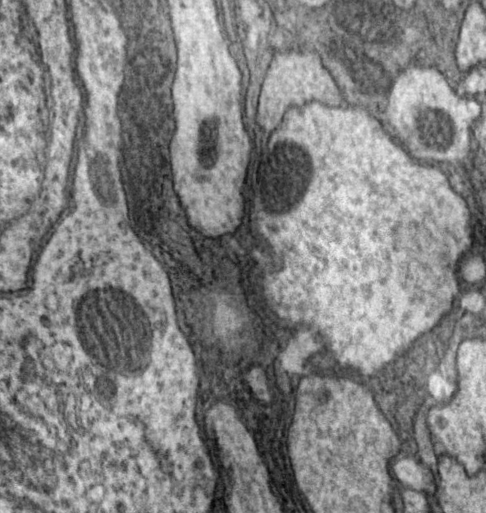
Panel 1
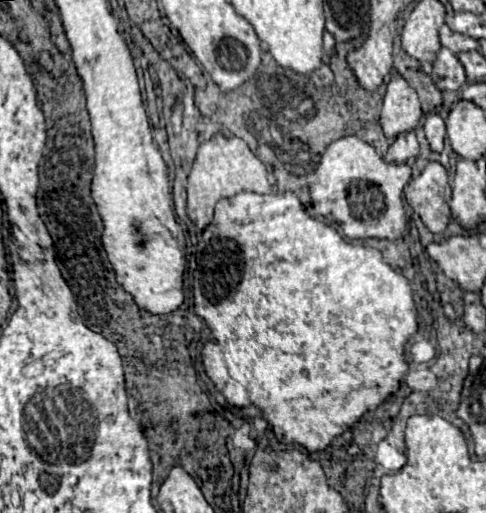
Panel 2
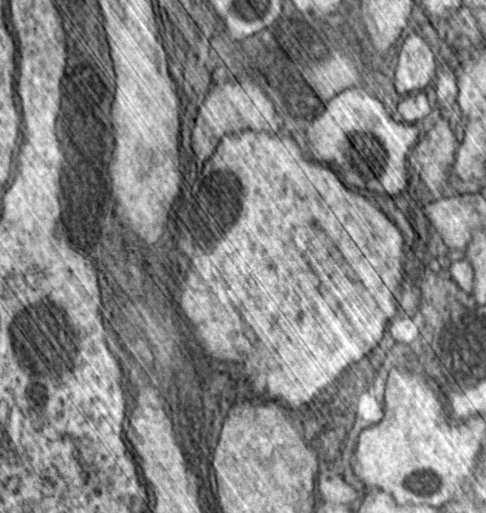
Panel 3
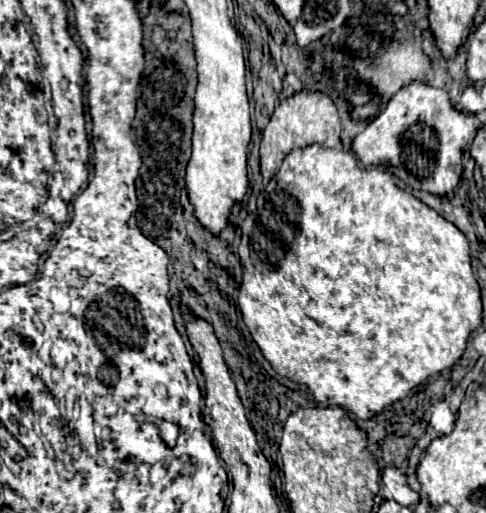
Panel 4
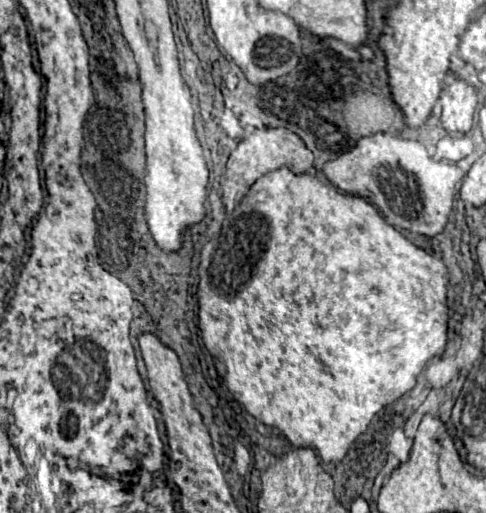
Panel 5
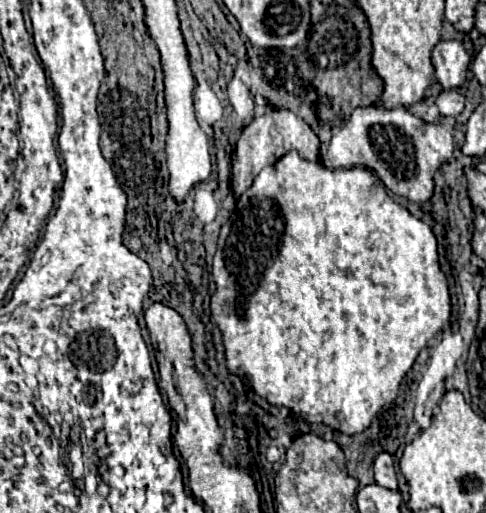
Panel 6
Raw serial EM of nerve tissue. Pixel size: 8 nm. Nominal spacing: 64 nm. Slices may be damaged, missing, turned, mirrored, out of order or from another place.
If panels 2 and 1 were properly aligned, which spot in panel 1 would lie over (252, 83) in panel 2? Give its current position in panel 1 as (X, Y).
(330, 5)

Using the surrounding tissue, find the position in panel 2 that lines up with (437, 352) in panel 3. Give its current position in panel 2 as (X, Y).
(456, 398)

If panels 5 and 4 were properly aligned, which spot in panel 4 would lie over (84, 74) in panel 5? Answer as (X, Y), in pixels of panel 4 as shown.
(133, 39)

